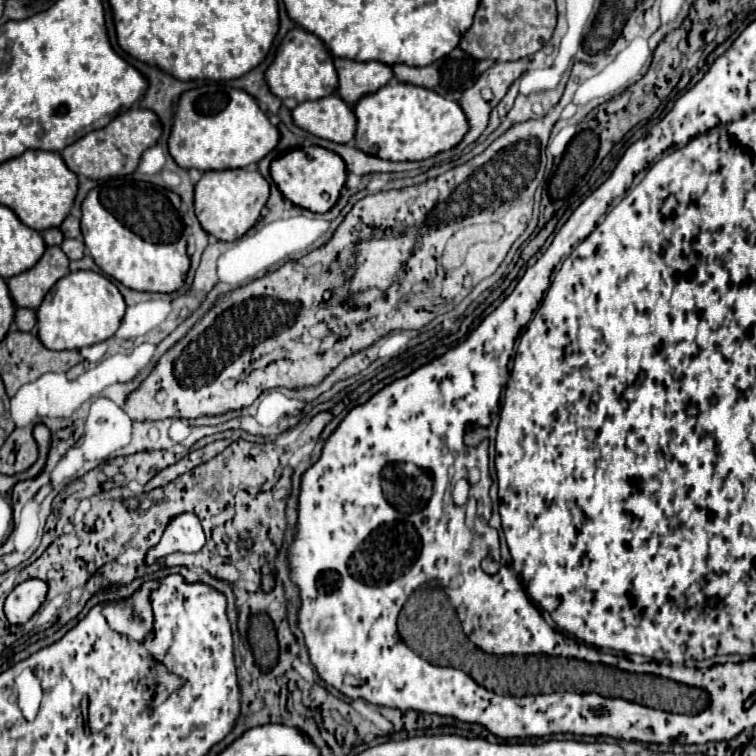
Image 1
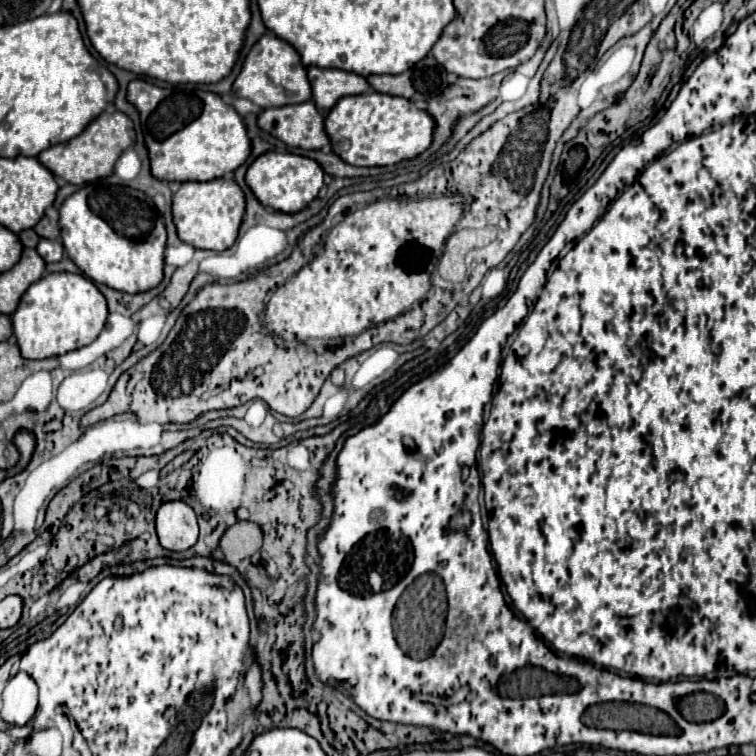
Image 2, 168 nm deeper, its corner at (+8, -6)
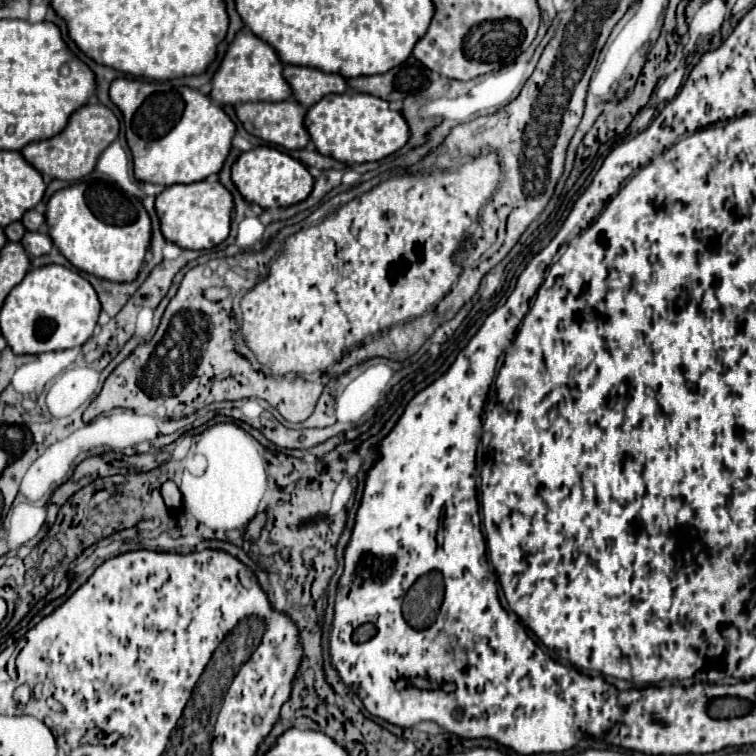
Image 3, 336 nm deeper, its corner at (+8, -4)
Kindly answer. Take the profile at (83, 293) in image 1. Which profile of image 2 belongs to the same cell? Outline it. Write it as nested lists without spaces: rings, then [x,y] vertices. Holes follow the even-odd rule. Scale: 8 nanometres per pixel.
[[[54,272],[34,282],[22,296],[18,310],[12,314],[14,334],[24,358],[42,360],[78,350],[98,338],[108,318],[108,304],[96,284],[70,272]]]

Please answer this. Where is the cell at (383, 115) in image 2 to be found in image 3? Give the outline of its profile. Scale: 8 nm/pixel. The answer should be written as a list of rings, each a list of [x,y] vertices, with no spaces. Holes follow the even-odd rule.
[[[350,90],[344,94],[328,94],[310,106],[306,110],[304,126],[322,156],[330,156],[346,164],[376,162],[402,148],[410,136],[404,116],[396,110],[390,110],[388,102]]]

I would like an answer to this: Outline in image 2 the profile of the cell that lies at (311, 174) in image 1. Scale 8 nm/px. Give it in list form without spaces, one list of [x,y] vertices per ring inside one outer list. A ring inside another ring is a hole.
[[[264,152],[250,164],[246,172],[246,182],[264,206],[270,206],[280,212],[296,214],[304,210],[324,188],[324,172],[322,168],[318,168],[316,160],[310,160],[306,156]]]

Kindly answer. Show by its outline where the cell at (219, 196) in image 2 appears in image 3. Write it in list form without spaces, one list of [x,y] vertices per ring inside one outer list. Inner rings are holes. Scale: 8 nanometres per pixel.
[[[192,182],[174,184],[164,188],[154,202],[156,214],[160,218],[162,234],[168,242],[184,250],[208,250],[226,240],[230,232],[230,214],[234,208],[230,192],[220,182]]]

